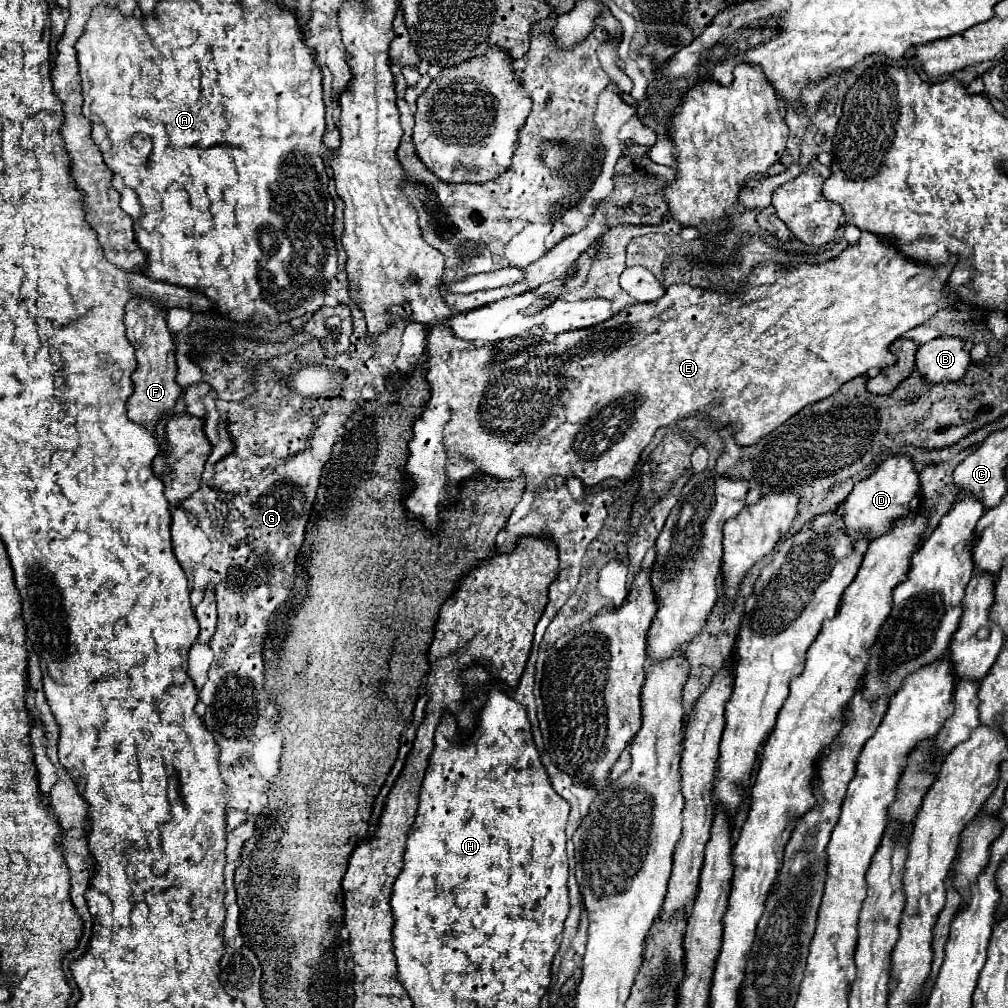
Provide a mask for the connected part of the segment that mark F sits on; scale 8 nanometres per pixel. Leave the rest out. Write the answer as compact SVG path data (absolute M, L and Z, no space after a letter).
M145 299L129 301L125 311L127 339L135 347L135 357L137 357L137 369L131 375L135 391L127 399L127 413L131 421L145 427L157 425L163 419L163 415L169 415L181 395L181 387L175 381L177 375L175 343L167 329L165 315L167 313L161 311L155 301L145 301Z

